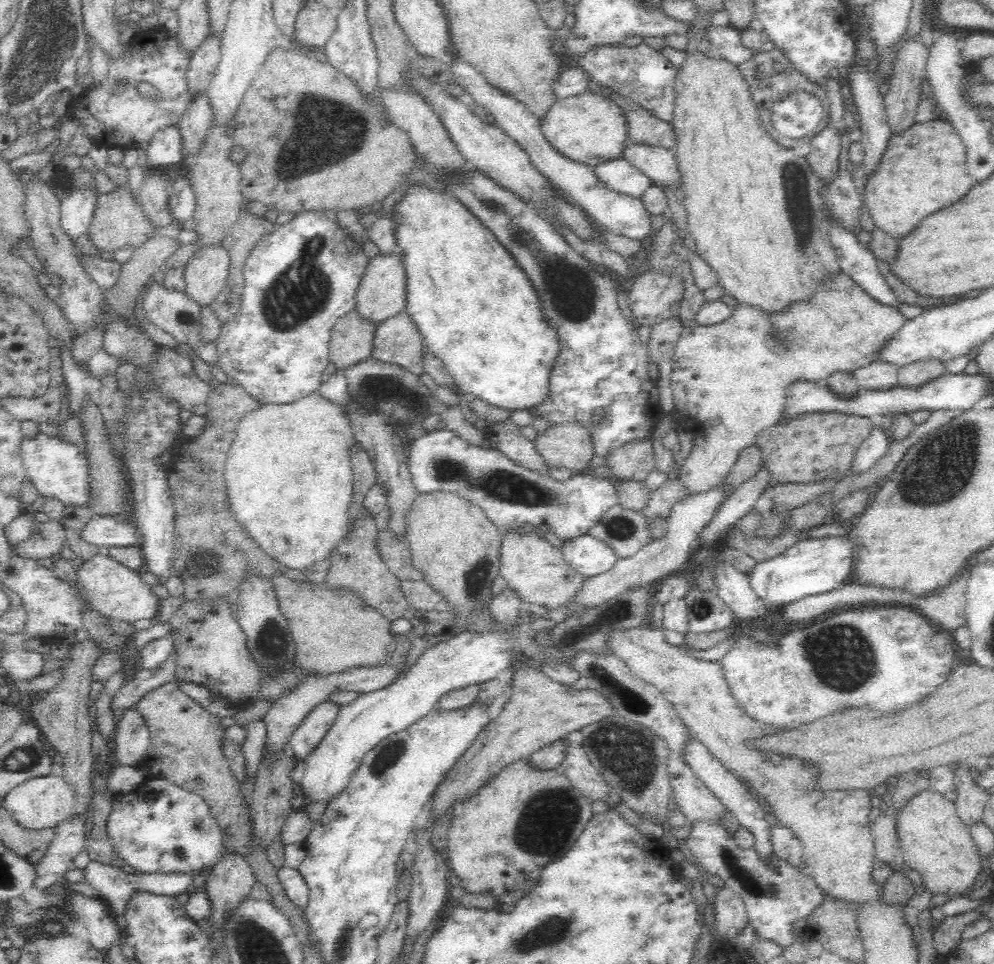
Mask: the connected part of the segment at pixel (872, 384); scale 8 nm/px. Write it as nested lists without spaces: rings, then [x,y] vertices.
[[[870,361],[853,373],[860,389],[889,389],[899,385],[897,366],[886,361]]]

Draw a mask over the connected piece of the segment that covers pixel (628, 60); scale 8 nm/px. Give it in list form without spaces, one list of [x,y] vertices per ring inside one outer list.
[[[643,41],[636,46],[598,46],[584,56],[575,58],[574,63],[586,70],[592,83],[608,88],[611,94],[626,97],[632,103],[654,111],[654,115],[664,121],[672,120],[675,90],[674,81],[677,67],[664,56],[664,53]]]

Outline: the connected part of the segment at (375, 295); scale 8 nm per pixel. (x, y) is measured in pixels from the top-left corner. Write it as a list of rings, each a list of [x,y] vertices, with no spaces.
[[[402,250],[391,253],[379,252],[370,259],[355,299],[355,308],[360,311],[360,315],[378,322],[386,320],[389,316],[394,316],[406,308],[406,263],[404,263]]]

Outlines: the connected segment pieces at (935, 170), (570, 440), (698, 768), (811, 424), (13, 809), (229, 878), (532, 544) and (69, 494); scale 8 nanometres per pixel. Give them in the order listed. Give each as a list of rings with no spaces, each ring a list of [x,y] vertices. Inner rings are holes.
[[[915,122],[906,132],[890,138],[880,168],[864,186],[863,202],[876,227],[890,236],[908,236],[917,224],[934,212],[954,204],[970,192],[975,180],[967,173],[966,149],[952,123]]]
[[[576,420],[556,423],[538,435],[534,442],[548,468],[565,468],[572,474],[590,470],[590,460],[597,454],[594,436],[586,424]]]
[[[692,740],[686,748],[686,756],[683,757],[684,763],[692,767],[692,771],[704,784],[716,795],[716,798],[725,806],[726,810],[736,816],[738,822],[748,827],[754,835],[756,851],[760,853],[760,858],[769,857],[772,854],[771,838],[770,838],[770,819],[767,818],[762,808],[756,802],[756,798],[752,795],[742,783],[728,772],[728,769],[715,757],[710,751],[698,740]]]
[[[817,413],[804,415],[788,425],[780,422],[759,435],[756,446],[760,446],[762,463],[773,473],[775,484],[806,484],[822,480],[826,476],[845,476],[851,470],[852,460],[858,448],[870,436],[875,420],[865,417]]]
[[[60,772],[25,780],[2,797],[2,806],[18,824],[28,829],[55,828],[70,816],[75,803],[70,785]]]
[[[230,848],[226,850],[226,854],[221,854],[221,857],[212,867],[209,876],[207,876],[207,883],[205,884],[213,903],[212,912],[210,912],[210,914],[215,916],[214,919],[210,919],[210,921],[214,922],[209,921],[209,923],[216,931],[219,931],[220,926],[222,926],[222,920],[224,920],[224,916],[226,916],[226,910],[234,908],[236,904],[240,904],[246,896],[250,895],[254,881],[254,871],[252,870],[251,864],[244,859],[243,855],[230,850]]]
[[[506,532],[502,538],[499,575],[506,580],[508,587],[520,595],[524,604],[540,604],[546,609],[562,606],[583,583],[585,577],[568,565],[561,548],[551,546],[535,532]]]
[[[43,433],[30,440],[24,440],[21,447],[26,478],[34,482],[39,495],[57,498],[64,506],[88,506],[91,499],[91,471],[84,450],[76,444],[54,439]]]

